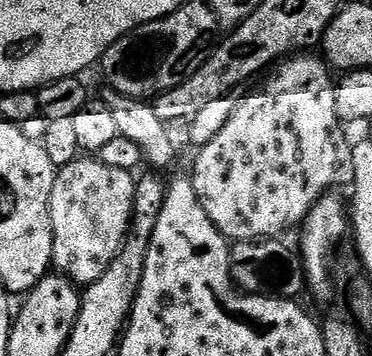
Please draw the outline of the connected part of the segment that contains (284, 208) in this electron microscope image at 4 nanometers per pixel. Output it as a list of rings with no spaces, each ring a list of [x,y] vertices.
[[[296,53],[275,64],[274,72],[276,71],[276,75],[269,74],[267,76],[269,79],[264,83],[264,91],[256,91],[253,95],[246,96],[244,100],[241,98],[237,102],[230,121],[226,121],[226,125],[222,125],[222,133],[218,133],[218,137],[214,137],[214,141],[210,141],[210,145],[199,148],[195,152],[196,160],[193,161],[192,172],[190,172],[194,193],[198,193],[198,201],[202,201],[202,209],[206,209],[206,217],[210,217],[213,225],[223,233],[225,239],[233,244],[248,243],[251,239],[268,239],[267,241],[272,241],[283,236],[280,234],[283,231],[290,230],[291,227],[299,228],[303,224],[304,218],[311,213],[312,206],[322,196],[329,194],[333,189],[340,189],[336,187],[342,186],[343,183],[351,184],[356,178],[354,153],[352,152],[354,143],[353,140],[348,140],[348,135],[344,132],[347,131],[345,124],[341,123],[334,105],[336,83],[334,78],[332,79],[333,72],[319,54],[316,54],[317,56],[312,54],[316,53]]]

